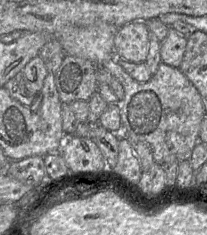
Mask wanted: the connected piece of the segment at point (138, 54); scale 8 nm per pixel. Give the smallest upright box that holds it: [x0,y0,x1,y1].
[114,21,150,63]

